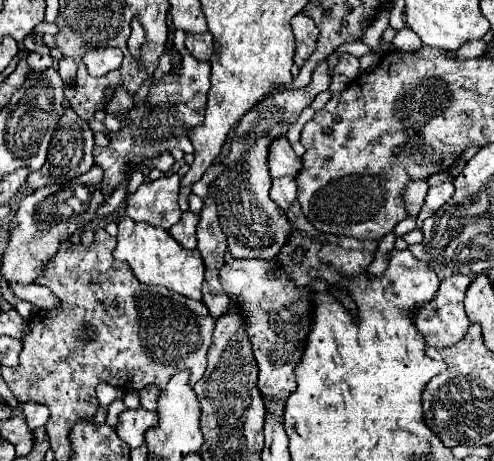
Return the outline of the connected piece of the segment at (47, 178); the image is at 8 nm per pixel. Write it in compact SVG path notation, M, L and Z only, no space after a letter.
M71 108L65 110L63 118L59 120L59 128L55 130L53 138L51 138L51 146L49 146L49 154L47 154L47 162L43 164L43 168L39 172L33 172L27 178L27 188L29 190L39 190L45 186L53 186L53 184L65 184L81 174L85 174L91 166L93 166L93 152L95 148L95 140L93 140L93 132L87 126L87 122L83 118L79 118Z

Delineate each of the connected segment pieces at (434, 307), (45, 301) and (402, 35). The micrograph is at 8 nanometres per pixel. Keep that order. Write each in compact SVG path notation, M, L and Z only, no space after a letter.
M473 276L445 278L439 286L437 298L419 308L419 312L415 314L415 324L417 324L419 332L425 336L427 346L449 346L449 344L455 344L457 340L463 340L467 328L471 326L471 320L467 320L467 312L463 308L465 290L471 284L471 280L473 280Z
M15 284L13 286L13 294L23 298L23 300L33 302L43 312L59 308L57 296L53 292L49 292L49 288L43 286L43 284Z
M403 28L403 30L399 30L397 36L393 38L393 46L395 46L397 50L403 50L403 52L415 52L415 50L421 48L423 44L421 44L421 40L419 40L419 36L417 36L415 32L411 32L409 28Z

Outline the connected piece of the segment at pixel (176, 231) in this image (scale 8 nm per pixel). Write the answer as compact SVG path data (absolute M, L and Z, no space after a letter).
M187 210L183 212L179 224L175 224L169 234L183 246L183 248L195 248L197 246L197 236L195 236L195 228L199 222L199 214Z

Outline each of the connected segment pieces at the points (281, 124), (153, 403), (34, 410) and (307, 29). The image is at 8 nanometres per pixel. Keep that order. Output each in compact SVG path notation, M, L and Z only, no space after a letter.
M323 62L315 68L309 86L301 90L283 90L273 96L267 96L265 100L255 104L255 108L251 108L251 112L247 112L243 120L239 120L237 134L231 140L231 150L223 160L223 164L229 170L217 176L219 222L227 236L227 244L229 244L227 248L233 258L273 260L273 256L277 256L281 246L287 242L291 226L275 206L275 202L269 198L271 176L265 164L267 150L269 144L275 140L275 136L285 136L285 132L297 120L297 116L313 102L313 98L319 92L327 90L329 84L331 84L331 74L327 70L327 62Z
M147 386L139 392L141 396L141 406L147 410L157 410L157 398L159 398L159 388L155 386Z
M27 402L27 404L23 404L23 414L25 414L27 424L31 426L31 430L37 430L37 428L41 428L41 426L45 426L45 424L47 424L49 408L45 408L43 404Z
M303 12L291 20L291 26L293 26L293 34L295 34L295 64L303 66L303 62L315 50L319 30L317 30L315 22L309 16L305 16Z

